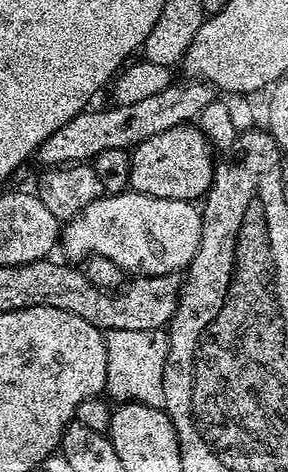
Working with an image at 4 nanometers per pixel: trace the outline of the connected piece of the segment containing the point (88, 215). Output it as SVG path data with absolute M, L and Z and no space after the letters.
M131 189L120 195L105 194L82 209L75 217L67 220L62 227L63 258L68 261L87 261L93 255L114 261L125 273L138 275L176 275L183 272L198 253L202 237L201 208L187 199L159 199L140 195Z

